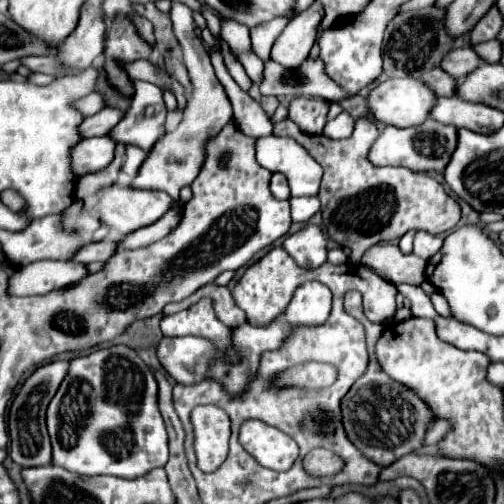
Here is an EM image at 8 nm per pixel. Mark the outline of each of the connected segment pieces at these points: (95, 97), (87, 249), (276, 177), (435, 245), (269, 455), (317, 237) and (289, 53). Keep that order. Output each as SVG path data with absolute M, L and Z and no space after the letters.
M94 91L94 93L86 95L82 101L76 101L76 107L80 107L80 111L82 111L86 117L90 117L90 115L96 115L100 109L106 107L106 99L104 99L102 93Z
M100 241L100 243L88 243L84 245L76 255L74 255L74 261L80 261L80 263L92 263L92 261L102 261L106 263L116 251L120 249L120 243L118 241Z
M274 173L272 179L270 179L270 193L276 197L276 199L288 199L290 197L290 191L288 191L288 183L284 179L282 173Z
M416 233L416 237L414 237L414 253L418 255L418 257L422 257L422 259L430 259L440 247L442 247L442 243L444 241L440 241L440 237L436 237L436 235L428 235L428 233Z
M250 419L240 429L240 443L268 469L290 469L298 457L298 445L276 427Z
M308 225L284 241L284 249L304 269L314 269L326 263L328 237L320 227Z
M314 1L308 9L298 13L276 39L270 57L282 67L298 67L310 53L310 45L316 41L318 23L324 17L324 7Z

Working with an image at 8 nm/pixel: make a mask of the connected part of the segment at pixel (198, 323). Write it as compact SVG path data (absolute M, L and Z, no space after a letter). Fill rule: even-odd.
M208 297L200 299L186 311L164 317L160 327L164 336L167 337L200 335L200 337L212 339L220 349L226 351L228 361L238 363L238 355L230 349L230 329L216 317L212 299Z

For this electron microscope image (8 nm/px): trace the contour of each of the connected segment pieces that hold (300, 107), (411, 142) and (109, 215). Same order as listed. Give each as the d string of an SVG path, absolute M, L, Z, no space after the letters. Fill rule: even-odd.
M296 97L288 111L290 119L304 131L318 135L324 131L326 125L326 115L328 115L330 103L324 99L308 99L308 97Z
M428 119L420 127L406 127L398 129L392 125L386 125L378 139L374 141L368 159L376 167L382 165L400 165L412 171L442 171L448 165L448 159L452 157L452 151L456 149L456 127L438 123L434 119Z
M112 185L104 191L96 209L104 225L116 229L122 237L152 225L172 207L172 197L164 191L136 191Z

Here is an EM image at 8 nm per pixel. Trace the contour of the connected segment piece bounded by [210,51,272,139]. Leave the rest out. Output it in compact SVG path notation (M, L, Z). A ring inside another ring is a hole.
M212 51L212 65L216 69L216 77L218 81L226 87L226 95L234 107L234 121L236 125L244 131L244 135L248 137L260 137L260 135L272 135L272 121L270 117L264 113L264 109L248 95L244 93L234 79L230 77L228 69L222 65L224 61L220 59L218 51Z

